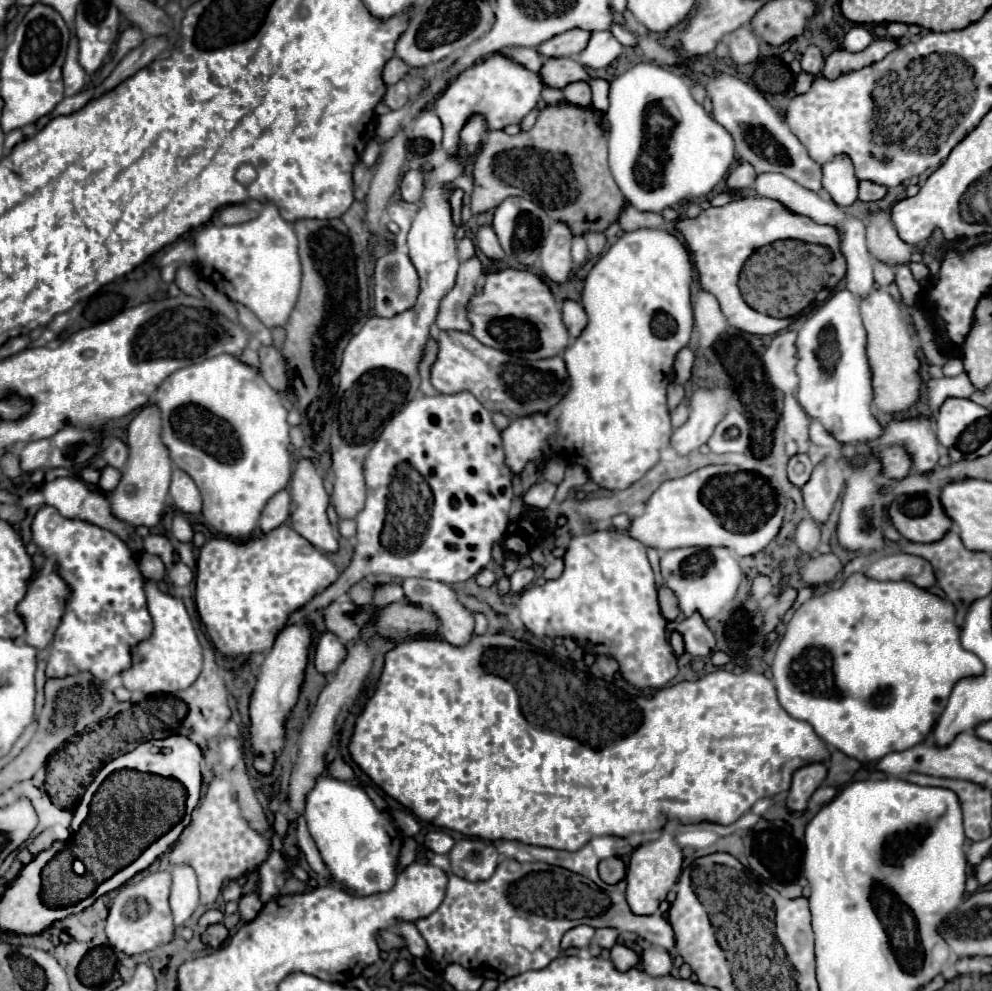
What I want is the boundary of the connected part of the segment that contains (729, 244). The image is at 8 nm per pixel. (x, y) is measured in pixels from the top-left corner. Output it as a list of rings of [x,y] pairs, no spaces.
[[[742,197],[730,201],[722,207],[710,207],[700,211],[696,219],[682,219],[678,223],[678,231],[684,235],[688,249],[694,255],[694,265],[700,273],[700,283],[704,289],[714,293],[720,301],[728,323],[756,335],[776,335],[778,331],[786,329],[792,319],[766,319],[766,315],[758,315],[758,311],[750,311],[746,303],[742,303],[742,295],[738,295],[738,271],[742,263],[762,245],[770,245],[778,239],[800,239],[806,243],[818,243],[830,247],[834,251],[834,259],[830,263],[831,275],[826,282],[826,287],[835,288],[846,275],[844,255],[840,251],[842,233],[834,225],[820,225],[806,215],[798,215],[790,211],[776,199],[766,197]]]

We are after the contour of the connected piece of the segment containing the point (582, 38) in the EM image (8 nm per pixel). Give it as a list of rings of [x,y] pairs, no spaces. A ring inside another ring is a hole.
[[[570,29],[562,35],[556,35],[552,39],[548,39],[546,43],[540,45],[540,53],[544,57],[570,57],[570,55],[578,55],[586,49],[588,41],[590,41],[590,31],[584,29]]]

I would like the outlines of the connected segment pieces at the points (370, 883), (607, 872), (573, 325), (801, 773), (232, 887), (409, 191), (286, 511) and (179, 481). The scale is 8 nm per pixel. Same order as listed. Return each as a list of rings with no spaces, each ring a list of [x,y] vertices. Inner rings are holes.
[[[322,775],[308,793],[304,819],[330,873],[348,891],[366,897],[388,891],[394,885],[403,836],[360,787]]]
[[[608,857],[598,863],[598,873],[604,883],[616,885],[618,881],[626,879],[626,865],[620,857]]]
[[[564,301],[564,305],[562,305],[562,321],[564,321],[564,325],[566,325],[572,339],[576,339],[588,325],[586,311],[576,301]]]
[[[814,763],[814,765],[798,769],[794,773],[792,787],[788,791],[788,801],[786,801],[788,807],[792,811],[804,811],[810,795],[822,785],[824,779],[826,779],[826,765],[822,763]]]
[[[230,881],[230,883],[222,889],[222,897],[224,897],[226,903],[228,903],[228,901],[238,901],[238,899],[242,897],[242,889],[240,889],[234,881]]]
[[[410,169],[404,175],[400,191],[402,191],[404,201],[418,203],[422,199],[422,191],[424,191],[424,171],[422,169]]]
[[[282,489],[280,493],[276,493],[264,507],[262,517],[260,517],[260,529],[272,531],[274,527],[280,527],[290,515],[290,495],[286,493],[286,489]]]
[[[178,467],[172,473],[170,497],[172,497],[174,505],[186,513],[200,513],[200,509],[202,509],[202,499],[200,499],[200,491],[198,491],[196,483],[192,481],[192,477],[186,471],[182,471]]]

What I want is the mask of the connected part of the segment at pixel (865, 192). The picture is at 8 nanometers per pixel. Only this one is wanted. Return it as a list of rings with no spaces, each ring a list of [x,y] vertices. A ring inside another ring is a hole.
[[[860,180],[858,185],[858,199],[863,202],[875,202],[886,195],[886,187],[870,183],[870,181]]]

